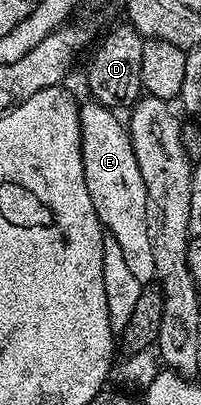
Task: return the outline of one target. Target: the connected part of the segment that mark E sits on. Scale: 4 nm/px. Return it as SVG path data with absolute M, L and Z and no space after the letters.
M95 102L80 104L80 141L82 142L82 162L86 190L90 190L90 202L94 202L94 210L98 214L101 225L107 235L122 246L122 254L126 257L126 266L130 274L138 278L141 284L147 285L156 280L154 270L154 246L148 233L148 211L146 210L146 182L142 182L142 170L138 170L138 158L134 158L134 146L128 136L128 130L123 119L119 120L117 113L111 108Z

